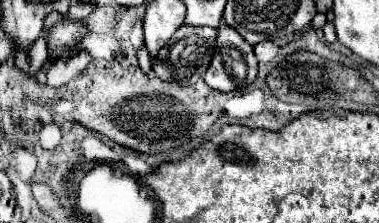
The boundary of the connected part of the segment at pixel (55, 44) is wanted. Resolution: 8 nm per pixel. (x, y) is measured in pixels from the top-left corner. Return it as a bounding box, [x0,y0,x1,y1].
[47,19,85,61]

